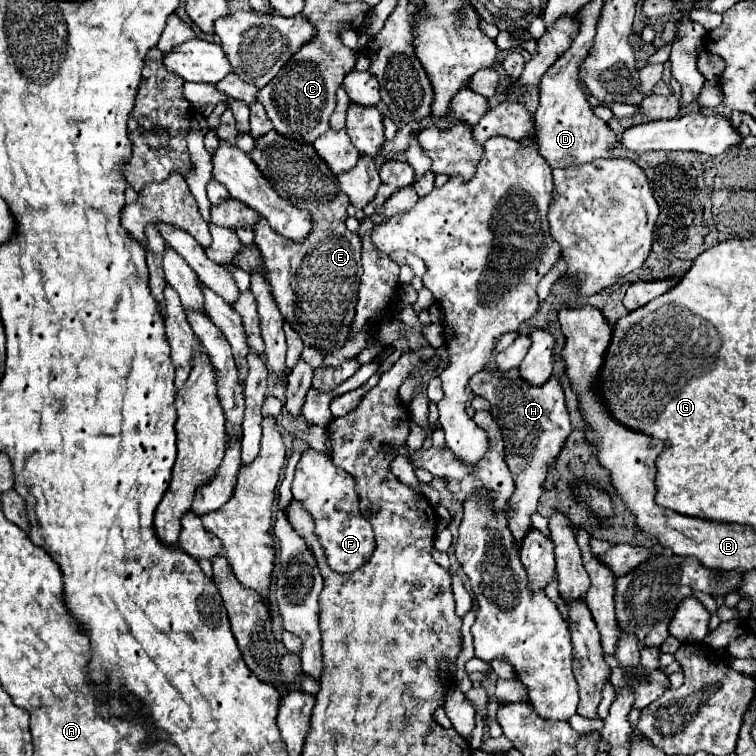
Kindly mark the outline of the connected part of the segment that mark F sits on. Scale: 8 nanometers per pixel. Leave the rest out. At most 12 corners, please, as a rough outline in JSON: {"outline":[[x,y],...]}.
{"outline":[[305,448],[291,486],[337,572],[375,546],[357,480]]}

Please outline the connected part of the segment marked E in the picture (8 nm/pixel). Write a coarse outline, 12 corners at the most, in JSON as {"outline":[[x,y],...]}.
{"outline":[[271,130],[249,156],[307,210],[305,242],[265,218],[253,242],[305,344],[351,332],[361,240],[349,196],[309,142]]}

